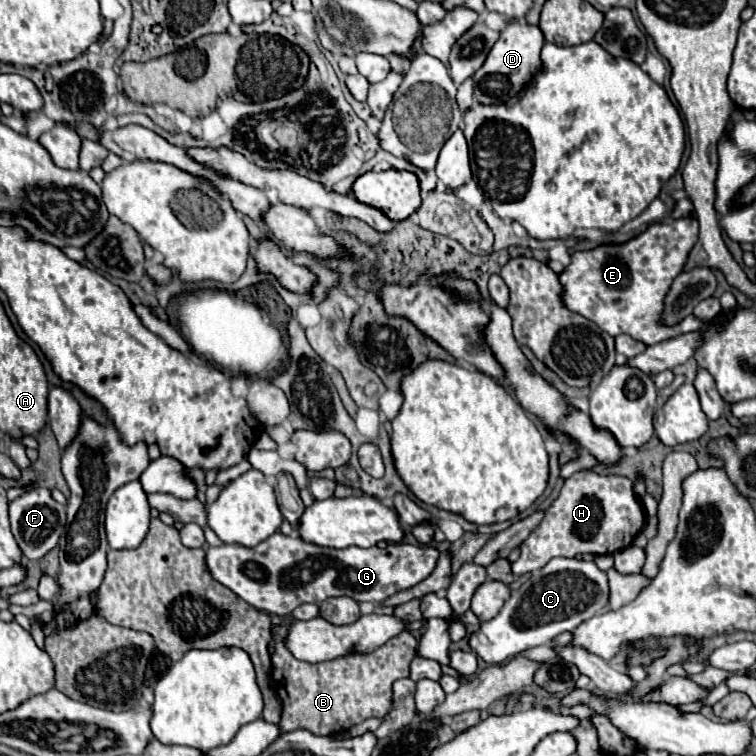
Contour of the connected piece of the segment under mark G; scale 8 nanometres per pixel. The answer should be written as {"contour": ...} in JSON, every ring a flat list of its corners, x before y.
{"contour":[[280,530,273,533,269,539,261,541,255,547,243,547,239,543,211,547,207,551,207,565,213,577,229,587,233,593,237,593,243,601,247,601,251,607,265,609,269,613,275,613,279,617,289,615,295,607,303,603,321,603,327,597,335,595,347,595,355,601,369,601,369,603,381,603,389,599,391,595,409,589,417,583,421,583,429,573,435,569,439,559,439,549,431,545,409,545,409,543,389,543,387,547,347,547,347,549,327,549,327,547,315,547,313,543,303,543,303,539,283,535]]}

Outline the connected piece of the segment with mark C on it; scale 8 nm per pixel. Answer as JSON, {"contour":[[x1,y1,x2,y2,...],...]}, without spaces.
{"contour":[[553,557,543,569,533,571,531,577,511,593,497,617,481,623,479,631,469,635,469,645,487,663,503,663,525,649,547,645,559,633,573,631,583,619,605,611,607,605,609,583,605,571,593,561]]}

